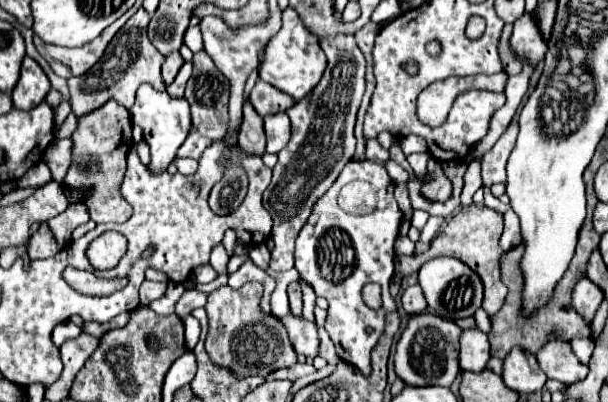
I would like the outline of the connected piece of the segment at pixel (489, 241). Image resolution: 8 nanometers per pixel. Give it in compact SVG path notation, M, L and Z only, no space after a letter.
M470 207L470 211L458 211L456 215L452 215L446 223L446 227L432 239L430 249L426 253L420 255L410 255L410 257L396 257L396 275L398 277L406 277L414 271L418 271L428 259L434 257L442 257L442 255L450 255L456 257L460 261L464 261L468 267L472 267L482 283L484 283L484 303L482 309L488 315L496 315L496 311L500 311L504 299L506 299L506 287L500 279L500 255L504 255L502 247L500 247L500 235L502 235L502 215L494 209L478 209L478 207Z

